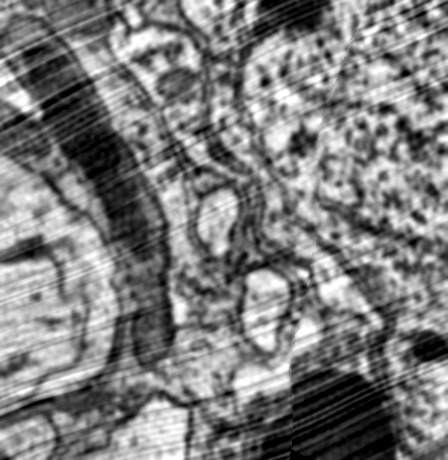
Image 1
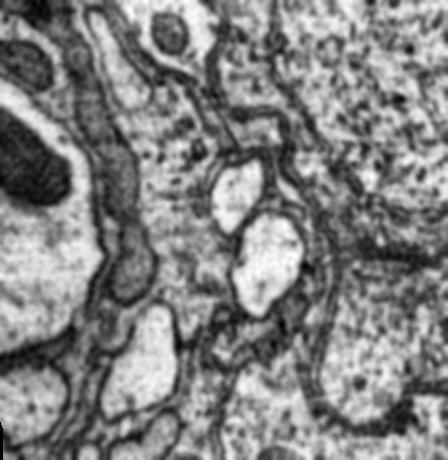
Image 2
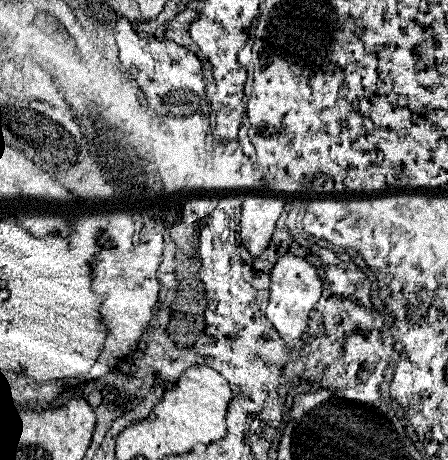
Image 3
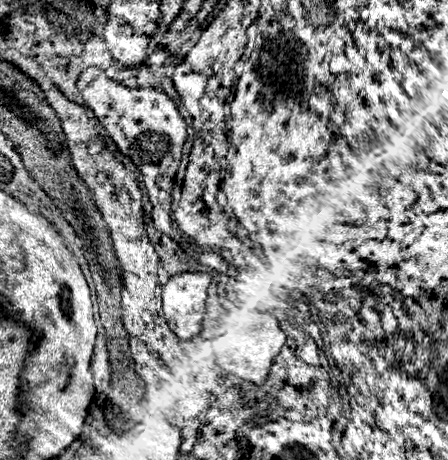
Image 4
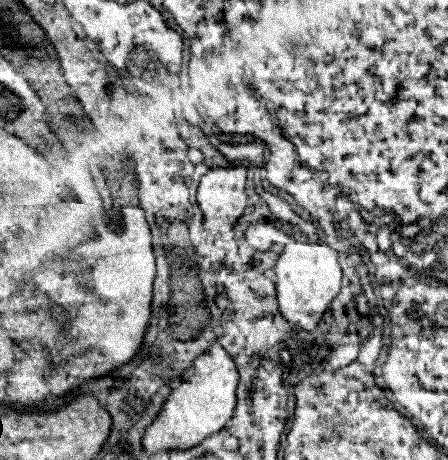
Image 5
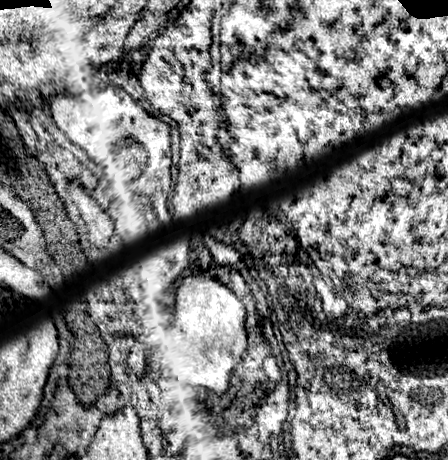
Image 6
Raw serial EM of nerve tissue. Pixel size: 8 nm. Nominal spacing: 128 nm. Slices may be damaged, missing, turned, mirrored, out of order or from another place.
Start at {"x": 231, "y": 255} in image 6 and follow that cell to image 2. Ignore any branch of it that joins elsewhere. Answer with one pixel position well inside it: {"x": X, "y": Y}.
{"x": 291, "y": 193}

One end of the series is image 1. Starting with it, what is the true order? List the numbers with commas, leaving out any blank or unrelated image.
1, 3, 4, 5, 6, 2

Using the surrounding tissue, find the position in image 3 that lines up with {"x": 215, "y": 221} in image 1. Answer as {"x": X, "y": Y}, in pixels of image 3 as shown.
{"x": 258, "y": 217}

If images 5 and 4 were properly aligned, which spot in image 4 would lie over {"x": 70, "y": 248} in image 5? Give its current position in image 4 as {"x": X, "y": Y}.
{"x": 19, "y": 311}

